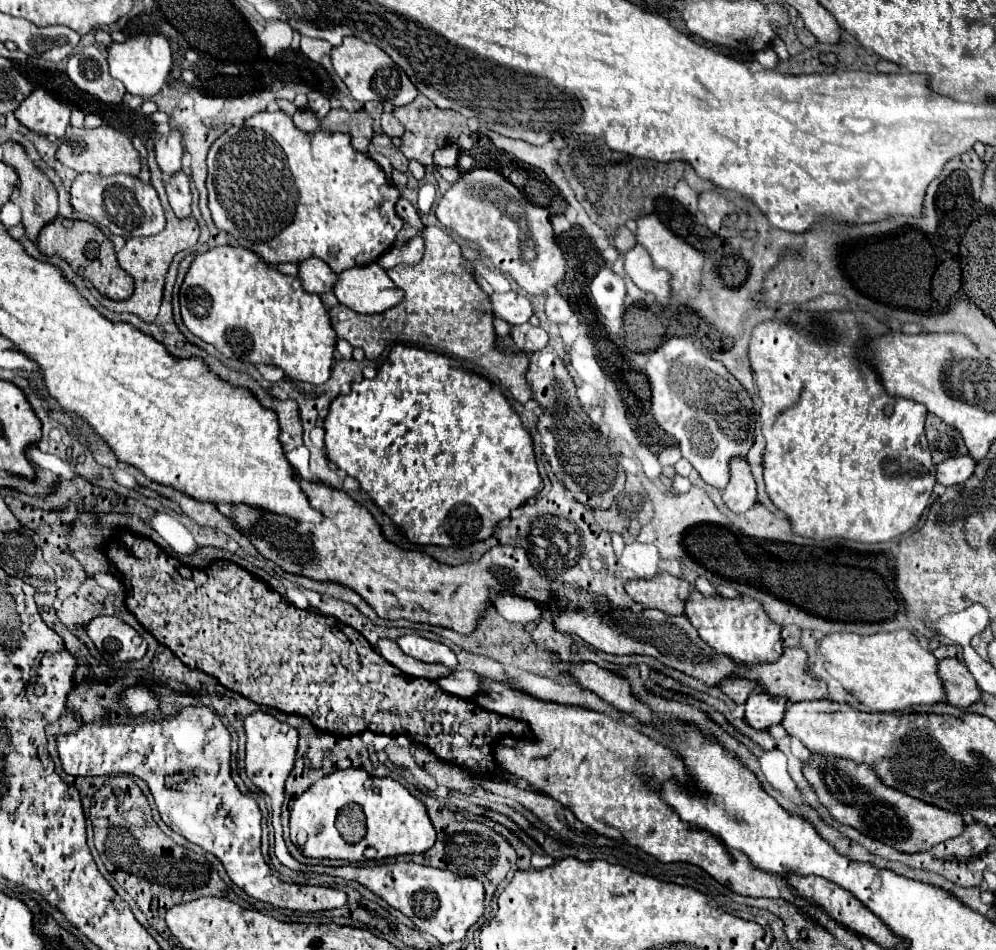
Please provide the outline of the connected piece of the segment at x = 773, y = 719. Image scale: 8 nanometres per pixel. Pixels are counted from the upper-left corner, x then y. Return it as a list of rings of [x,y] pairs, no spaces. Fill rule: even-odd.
[[[754,692],[746,700],[746,720],[756,730],[766,730],[774,724],[780,724],[784,716],[786,700],[778,696],[768,696],[764,692]]]

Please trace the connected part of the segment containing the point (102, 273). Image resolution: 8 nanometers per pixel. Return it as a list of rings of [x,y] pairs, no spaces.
[[[56,218],[50,224],[46,224],[38,236],[38,250],[46,256],[58,256],[66,260],[72,270],[86,278],[102,296],[110,300],[126,300],[134,292],[134,280],[124,272],[116,262],[116,252],[112,242],[100,232],[98,226],[82,220],[68,220],[68,218]]]

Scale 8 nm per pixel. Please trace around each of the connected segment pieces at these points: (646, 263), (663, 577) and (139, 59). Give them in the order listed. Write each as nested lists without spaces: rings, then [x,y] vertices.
[[[636,244],[634,248],[630,248],[624,254],[624,268],[626,268],[628,276],[634,280],[634,284],[638,288],[642,288],[644,292],[654,294],[654,298],[660,304],[670,306],[674,302],[672,288],[670,288],[672,276],[668,272],[664,272],[662,268],[656,268],[652,264],[650,254],[640,244]]]
[[[660,572],[650,580],[630,580],[624,584],[624,590],[634,602],[640,602],[644,608],[658,608],[670,616],[676,616],[684,614],[684,602],[690,592],[690,582],[668,572]]]
[[[154,34],[154,36],[134,36],[122,44],[114,42],[108,48],[108,64],[110,64],[110,74],[120,80],[126,90],[132,96],[140,96],[140,98],[152,98],[154,94],[158,94],[168,78],[170,66],[172,66],[172,52],[170,52],[170,44],[164,36]]]

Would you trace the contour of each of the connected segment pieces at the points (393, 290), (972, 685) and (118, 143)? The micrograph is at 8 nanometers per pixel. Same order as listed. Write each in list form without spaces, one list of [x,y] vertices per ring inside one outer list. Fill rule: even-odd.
[[[372,262],[338,274],[334,296],[340,304],[356,312],[378,314],[392,308],[396,302],[402,302],[404,292],[392,284],[382,266]]]
[[[944,658],[938,664],[938,676],[944,682],[946,702],[958,708],[968,708],[980,700],[980,690],[966,664],[956,658]]]
[[[100,126],[96,130],[68,128],[68,132],[64,134],[62,144],[60,144],[58,152],[56,152],[56,158],[64,166],[76,170],[78,174],[90,172],[90,174],[104,176],[104,178],[108,178],[112,174],[120,174],[120,172],[130,174],[130,176],[138,176],[138,172],[142,168],[140,154],[132,146],[132,140],[126,134],[122,134],[122,132],[118,132],[118,130],[110,128],[110,126]],[[82,138],[84,138],[84,142],[82,142]]]

